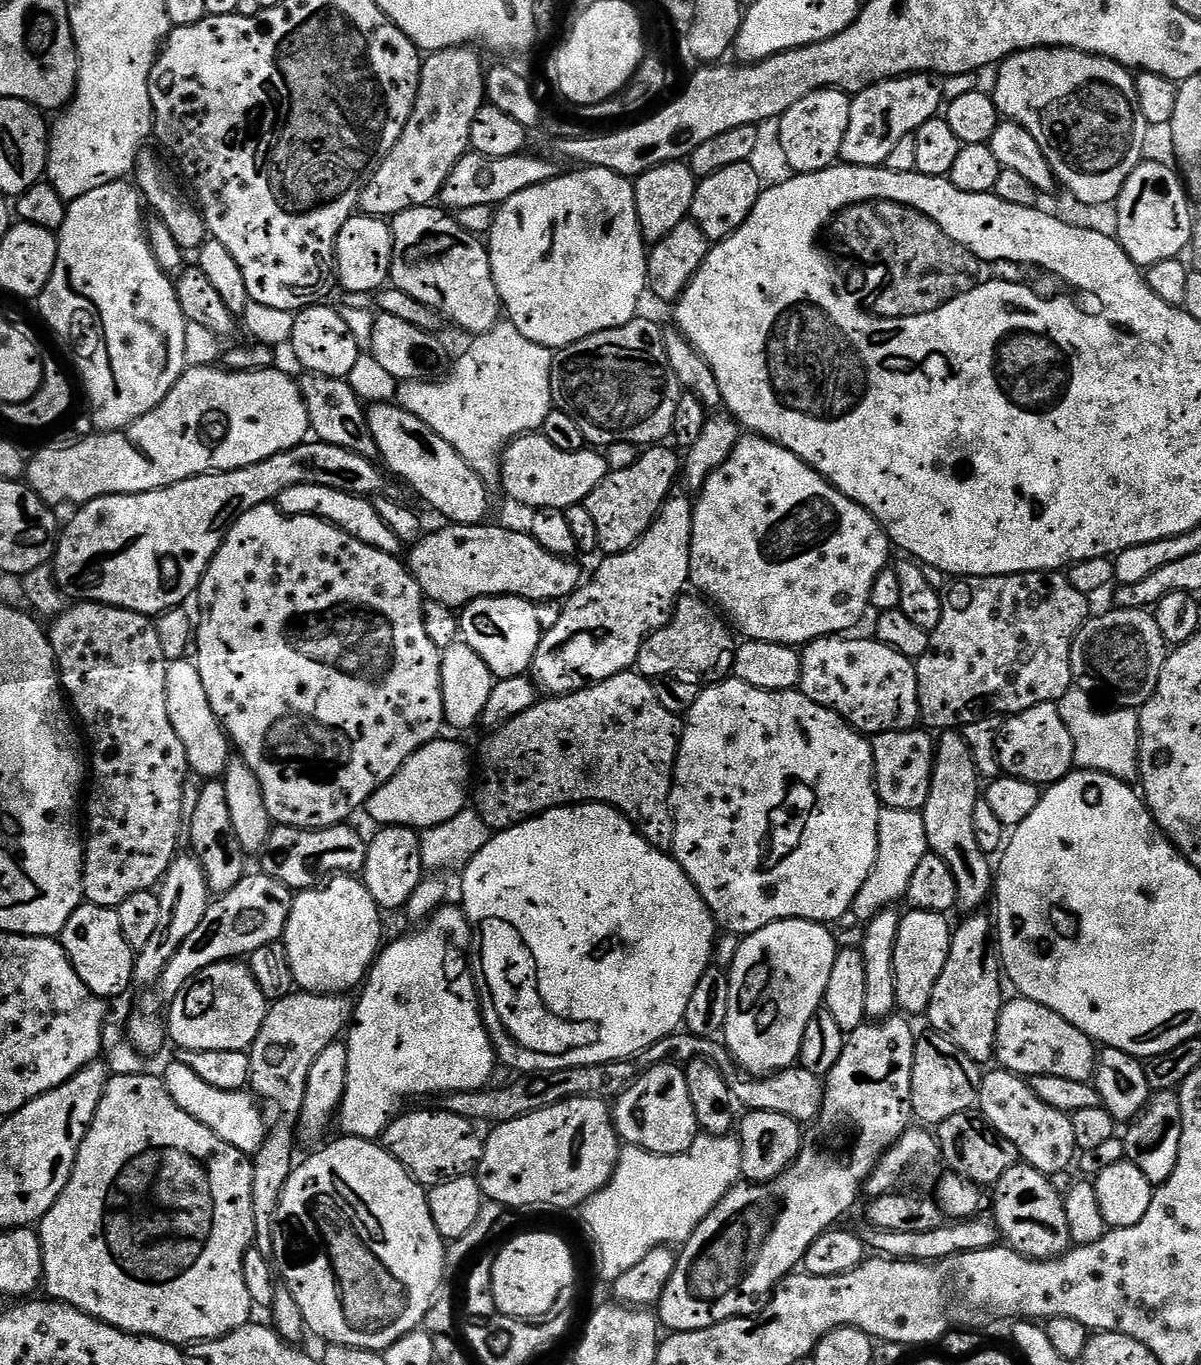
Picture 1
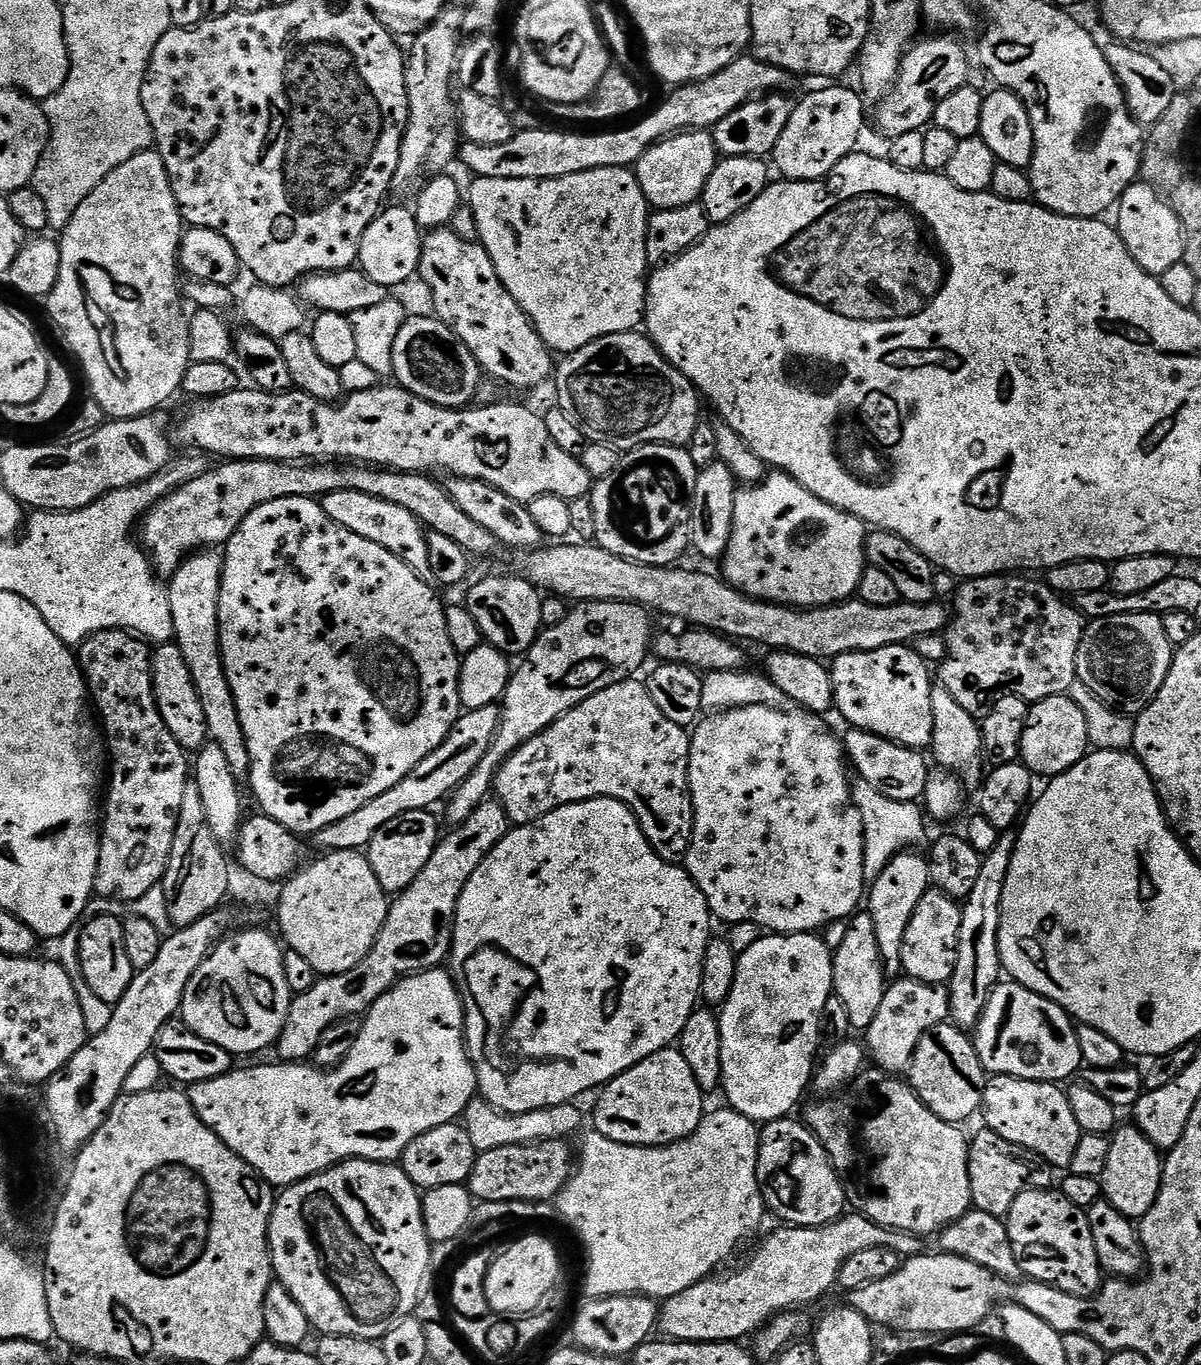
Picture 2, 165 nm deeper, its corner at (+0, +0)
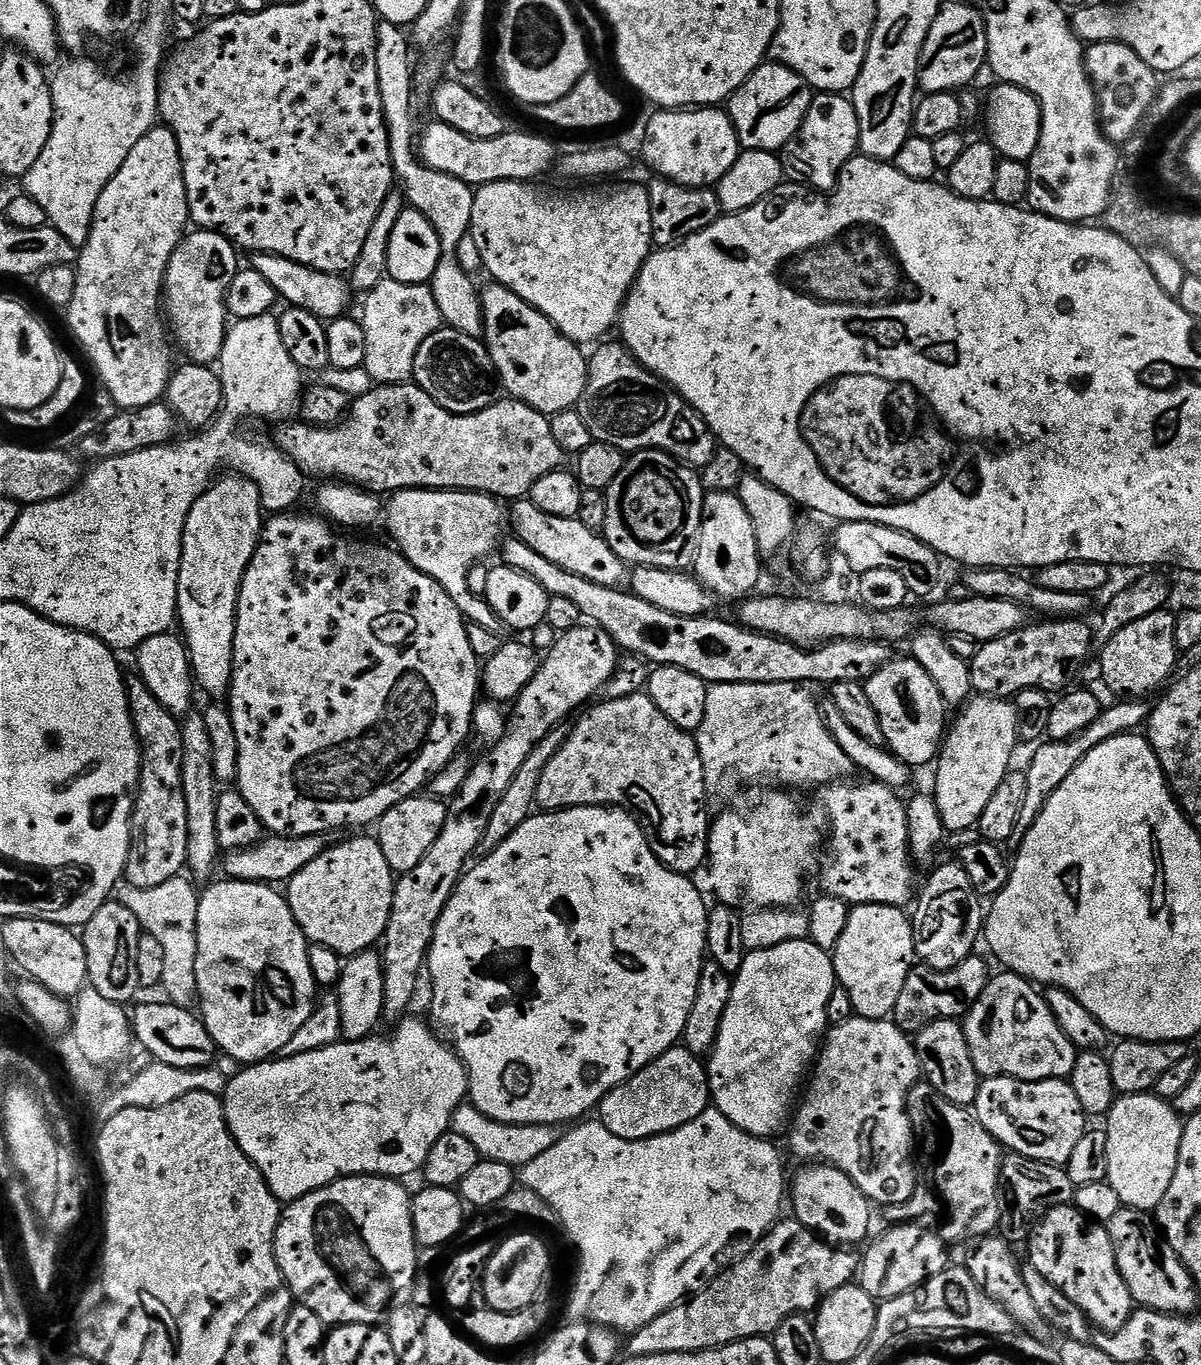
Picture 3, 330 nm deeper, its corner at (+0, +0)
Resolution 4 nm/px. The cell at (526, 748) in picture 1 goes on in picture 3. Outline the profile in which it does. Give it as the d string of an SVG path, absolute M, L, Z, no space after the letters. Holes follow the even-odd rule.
M643 691L604 698L601 704L595 704L583 713L585 716L576 725L571 725L566 742L546 764L546 770L542 770L536 804L546 812L558 812L562 808L640 804L644 811L642 827L650 846L656 850L656 857L675 872L696 874L699 868L705 867L708 858L710 789L704 781L704 767L695 735L674 726L674 722L670 722L670 718L666 718Z

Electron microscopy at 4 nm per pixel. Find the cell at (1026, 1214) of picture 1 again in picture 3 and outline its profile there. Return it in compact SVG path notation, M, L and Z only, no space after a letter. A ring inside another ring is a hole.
M1075 1206L1052 1208L1035 1221L1026 1241L1027 1248L1027 1263L1054 1282L1095 1327L1096 1324L1100 1327L1101 1333L1117 1332L1126 1326L1134 1311L1134 1301L1118 1270L1114 1246L1103 1223L1089 1219Z

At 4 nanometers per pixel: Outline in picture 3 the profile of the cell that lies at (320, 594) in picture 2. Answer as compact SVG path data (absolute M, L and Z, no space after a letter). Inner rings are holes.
M272 514L264 521L264 527L260 530L260 541L254 550L254 558L250 558L250 566L242 578L242 586L238 594L238 610L236 611L236 633L234 634L234 658L232 659L232 686L230 689L230 711L232 721L234 722L234 734L238 742L238 766L236 767L235 783L238 785L238 791L244 795L244 800L254 810L254 814L259 818L260 823L265 829L274 836L322 836L332 834L335 828L356 828L359 824L375 825L379 822L386 810L398 806L398 802L408 800L411 796L417 795L420 788L433 780L440 771L451 762L453 758L461 751L460 748L467 738L468 732L473 731L472 716L476 713L476 705L479 693L482 688L482 664L477 660L474 650L470 650L470 638L468 637L468 624L464 615L454 606L450 594L438 586L426 574L422 574L415 566L400 555L399 551L391 547L383 548L380 544L367 544L364 540L351 540L348 536L339 536L337 529L333 527L327 519L319 515L296 516L297 514Z

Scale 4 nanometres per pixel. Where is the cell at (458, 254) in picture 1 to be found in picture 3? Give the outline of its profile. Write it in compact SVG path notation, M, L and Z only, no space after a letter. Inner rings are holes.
M492 282L489 285L489 288L485 287L482 292L484 302L482 340L494 362L501 387L509 397L522 401L549 418L554 413L571 411L576 405L579 405L588 381L588 359L585 351L566 338L536 307L530 306L504 284Z

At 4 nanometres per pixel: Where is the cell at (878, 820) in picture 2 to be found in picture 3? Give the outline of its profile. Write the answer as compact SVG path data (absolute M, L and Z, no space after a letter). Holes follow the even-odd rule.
M799 684L711 685L706 694L706 718L702 718L702 726L694 734L709 789L716 790L719 784L760 780L763 776L780 776L785 789L804 788L807 784L827 786L851 777L848 775L854 772L852 759L838 746L834 734L830 734L821 705L816 705L808 692L811 691Z

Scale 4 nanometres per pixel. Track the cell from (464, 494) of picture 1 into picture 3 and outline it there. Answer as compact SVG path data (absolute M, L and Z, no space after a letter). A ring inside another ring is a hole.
M528 498L515 501L511 505L510 516L514 521L514 528L516 524L515 539L526 542L526 546L534 546L534 551L554 562L554 566L562 566L562 570L570 570L570 574L578 574L578 578L590 578L590 582L598 582L607 588L625 583L624 561L618 558L618 554L614 554L614 550L610 550L601 533L586 530L586 526L582 526L580 520L546 514L538 510L538 506L534 506Z

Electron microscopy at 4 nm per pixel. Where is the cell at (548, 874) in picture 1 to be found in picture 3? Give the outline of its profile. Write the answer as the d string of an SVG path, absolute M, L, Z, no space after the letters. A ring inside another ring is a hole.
M589 806L562 808L558 812L541 811L529 816L514 834L495 845L485 860L477 859L465 871L438 918L426 961L426 976L432 979L431 1019L444 1027L443 1035L456 1049L456 1055L468 1072L471 1103L498 1122L571 1125L587 1117L584 1115L591 1108L593 1111L606 1093L626 1083L663 1052L677 1047L683 1037L686 1018L690 1018L698 994L698 978L706 962L709 905L704 904L704 896L696 889L691 875L675 872L656 857L641 821L628 812L631 811L624 806Z

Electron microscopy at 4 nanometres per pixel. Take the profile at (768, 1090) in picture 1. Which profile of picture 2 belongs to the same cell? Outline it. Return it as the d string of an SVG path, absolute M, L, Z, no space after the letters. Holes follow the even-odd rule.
M875 1066L869 1067L859 1077L860 1096L866 1103L872 1104L873 1112L872 1116L865 1118L857 1144L852 1137L852 1104L848 1100L816 1098L820 1100L814 1101L805 1110L802 1120L822 1142L837 1172L845 1177L858 1175L868 1156L876 1156L872 1160L872 1169L856 1180L856 1188L860 1191L859 1215L868 1216L878 1226L892 1228L895 1232L908 1232L921 1238L935 1237L946 1226L958 1222L962 1214L973 1211L968 1173L969 1137L964 1136L965 1129L961 1125L938 1118L938 1114L934 1114L934 1110L930 1110L922 1098L918 1098L911 1083L901 1080Z

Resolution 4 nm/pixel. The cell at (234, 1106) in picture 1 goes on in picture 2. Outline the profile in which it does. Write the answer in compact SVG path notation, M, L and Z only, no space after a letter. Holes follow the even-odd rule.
M443 967L405 976L393 988L386 990L386 994L382 994L382 998L378 998L378 1002L374 1002L374 1006L370 1006L367 1012L363 1013L358 1042L354 1042L354 1050L350 1050L350 1054L346 1054L344 1061L337 1064L335 1068L325 1070L308 1062L269 1062L253 1068L236 1068L218 1078L198 1082L187 1089L188 1097L198 1118L202 1118L202 1122L210 1130L214 1130L214 1134L218 1134L218 1138L222 1138L222 1142L230 1146L230 1150L234 1150L234 1154L241 1156L256 1171L256 1175L261 1180L280 1190L287 1188L290 1184L297 1184L306 1178L316 1176L319 1172L333 1168L334 1165L341 1164L344 1160L399 1161L404 1155L406 1146L410 1146L414 1138L426 1134L426 1130L434 1130L443 1124L459 1121L463 1117L466 1106L477 1095L477 1092L476 1068L472 1064L472 1057L468 1054L464 1030L464 1001L451 971Z

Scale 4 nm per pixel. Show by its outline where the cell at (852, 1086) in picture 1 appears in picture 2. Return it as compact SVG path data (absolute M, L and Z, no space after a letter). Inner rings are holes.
M907 978L889 983L878 1015L866 1029L866 1052L871 1063L889 1074L903 1073L912 1062L918 1042L922 1042L922 1034L949 1019L949 1006L948 990L943 984L923 984Z

